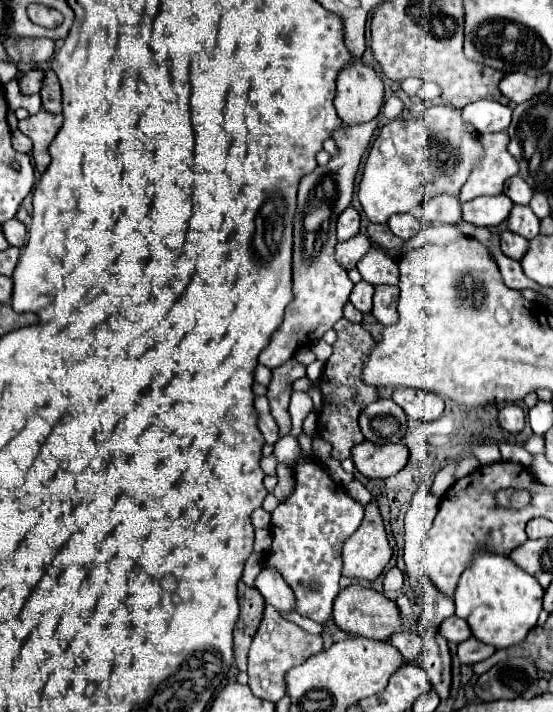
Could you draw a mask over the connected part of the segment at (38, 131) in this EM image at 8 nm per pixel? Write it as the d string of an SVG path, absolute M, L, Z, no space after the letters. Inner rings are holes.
M41 110L39 114L29 116L25 120L19 120L19 130L33 140L33 162L41 174L47 170L47 166L51 162L47 148L53 142L53 138L57 136L61 124L63 124L61 114L49 114L45 110Z

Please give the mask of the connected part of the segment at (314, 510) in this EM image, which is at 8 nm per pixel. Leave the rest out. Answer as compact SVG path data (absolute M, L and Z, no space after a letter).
M279 438L275 444L275 456L279 462L293 468L295 490L271 512L273 544L267 564L273 566L293 590L295 612L323 624L331 618L333 600L341 590L341 546L359 528L363 506L353 500L341 484L333 482L319 462L305 462L301 458L297 438Z

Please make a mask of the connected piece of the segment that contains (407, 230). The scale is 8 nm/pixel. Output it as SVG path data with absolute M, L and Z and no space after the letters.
M395 214L389 218L387 224L389 224L391 232L401 240L409 240L421 230L421 222L411 214Z

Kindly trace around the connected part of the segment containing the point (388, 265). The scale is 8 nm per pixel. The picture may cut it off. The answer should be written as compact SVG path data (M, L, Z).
M371 248L371 252L365 254L365 258L357 264L357 270L361 272L363 280L371 286L399 282L397 262L391 256L387 256L381 248Z

